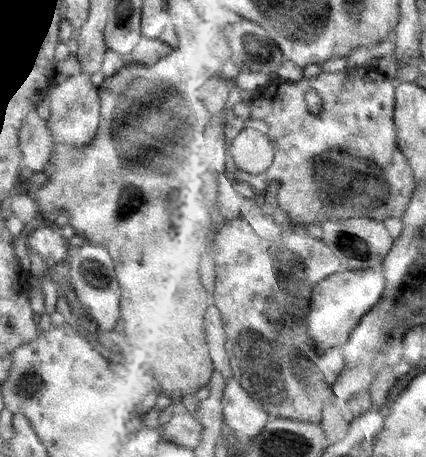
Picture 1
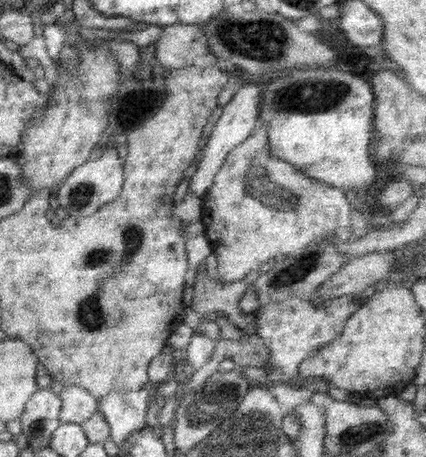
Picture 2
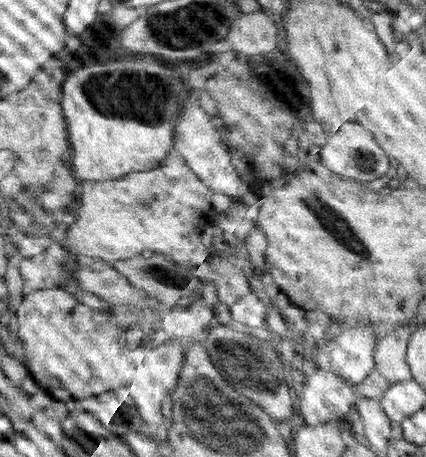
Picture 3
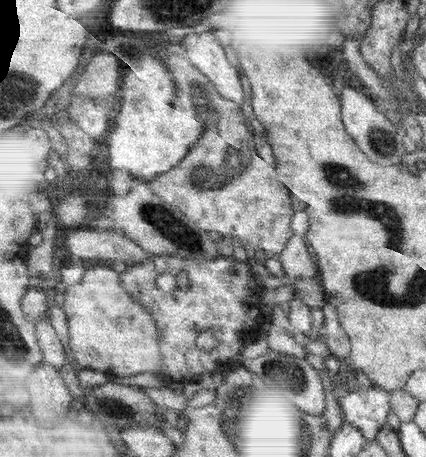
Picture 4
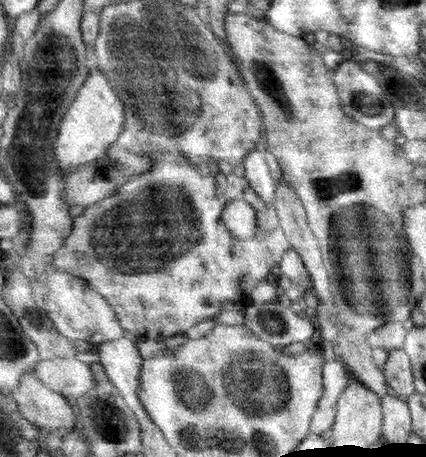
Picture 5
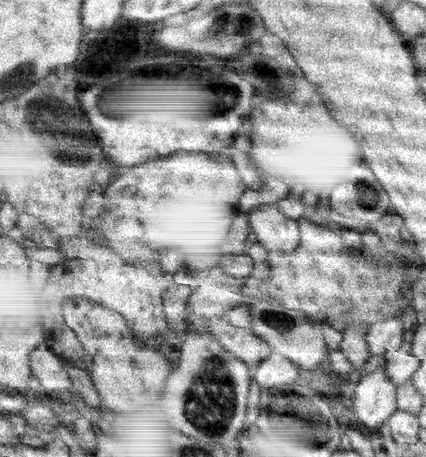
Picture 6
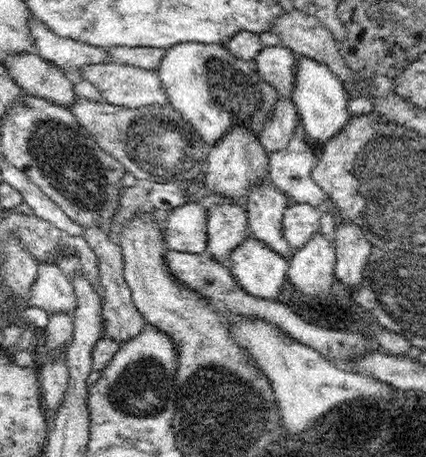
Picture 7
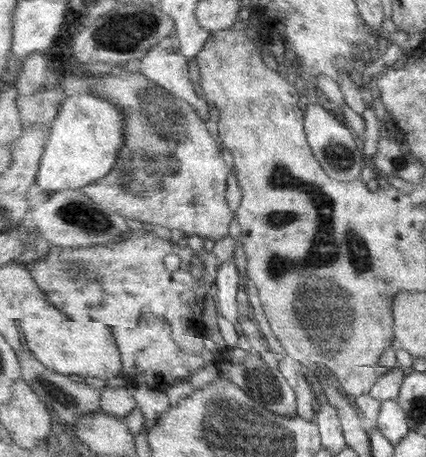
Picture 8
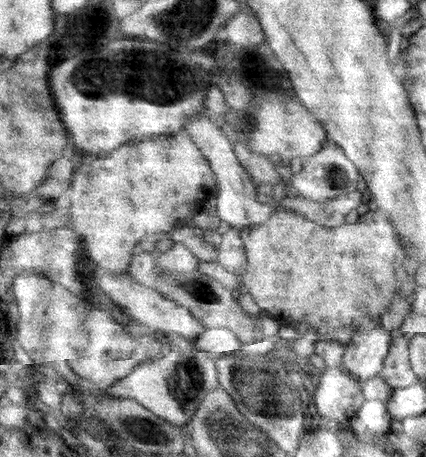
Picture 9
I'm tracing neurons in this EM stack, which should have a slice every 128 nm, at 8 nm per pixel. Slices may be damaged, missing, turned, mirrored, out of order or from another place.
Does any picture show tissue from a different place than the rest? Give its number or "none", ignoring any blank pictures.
7

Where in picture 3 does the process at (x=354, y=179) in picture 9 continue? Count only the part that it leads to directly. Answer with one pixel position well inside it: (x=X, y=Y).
(x=354, y=154)

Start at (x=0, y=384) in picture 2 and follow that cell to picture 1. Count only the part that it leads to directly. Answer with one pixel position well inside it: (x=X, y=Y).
(x=74, y=109)

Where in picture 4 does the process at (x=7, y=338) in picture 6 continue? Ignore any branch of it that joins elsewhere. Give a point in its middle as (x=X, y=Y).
(x=52, y=402)

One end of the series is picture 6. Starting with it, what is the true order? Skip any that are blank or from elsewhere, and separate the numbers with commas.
6, 9, 3, 2, 4, 8, 1, 5

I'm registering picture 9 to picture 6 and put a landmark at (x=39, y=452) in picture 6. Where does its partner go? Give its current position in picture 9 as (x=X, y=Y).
(x=7, y=418)

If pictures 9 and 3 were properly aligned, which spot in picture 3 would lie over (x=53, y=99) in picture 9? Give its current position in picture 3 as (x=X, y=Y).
(x=67, y=111)

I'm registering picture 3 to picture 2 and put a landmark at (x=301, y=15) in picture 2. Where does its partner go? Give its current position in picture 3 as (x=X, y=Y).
(x=123, y=8)

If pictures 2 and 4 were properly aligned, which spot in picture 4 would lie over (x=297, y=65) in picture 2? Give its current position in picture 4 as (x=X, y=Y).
(x=160, y=22)

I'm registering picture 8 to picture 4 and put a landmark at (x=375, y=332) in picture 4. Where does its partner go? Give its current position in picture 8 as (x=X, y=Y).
(x=304, y=331)

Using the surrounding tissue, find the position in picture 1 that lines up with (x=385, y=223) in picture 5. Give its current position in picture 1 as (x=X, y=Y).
(x=118, y=152)

